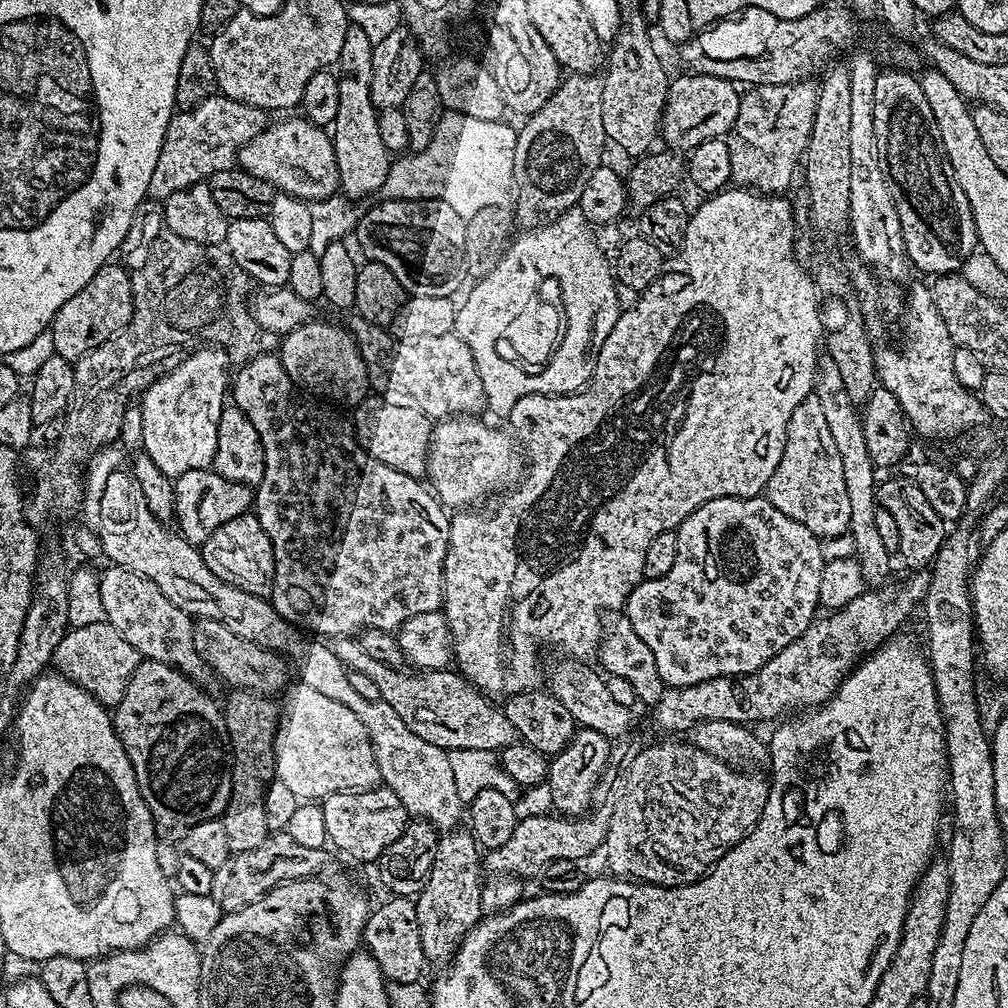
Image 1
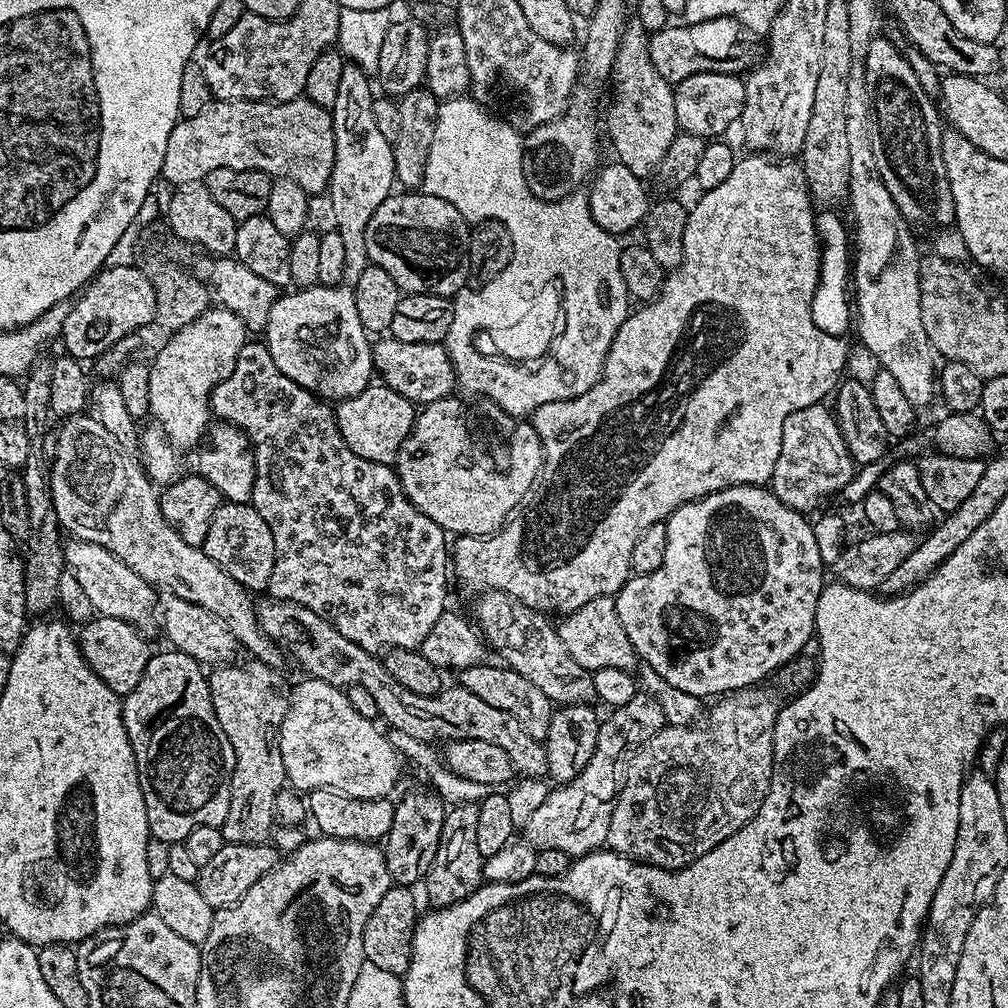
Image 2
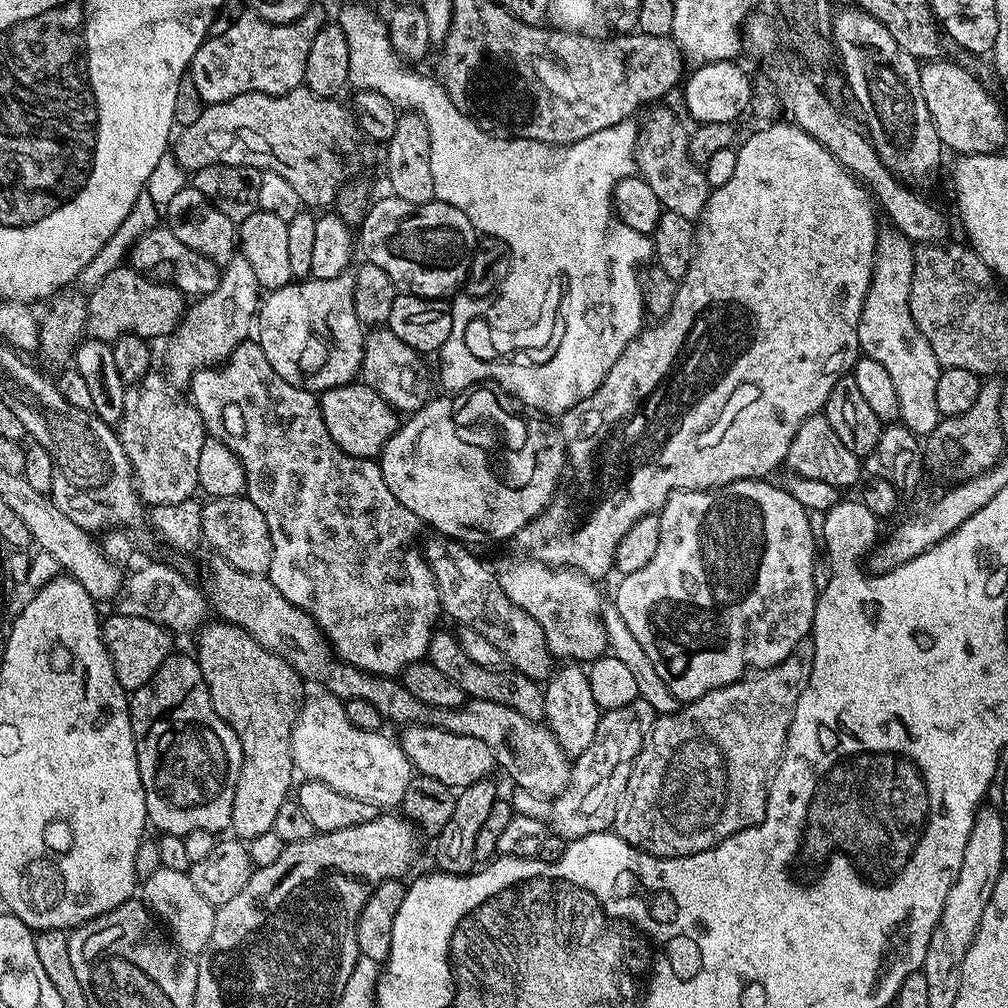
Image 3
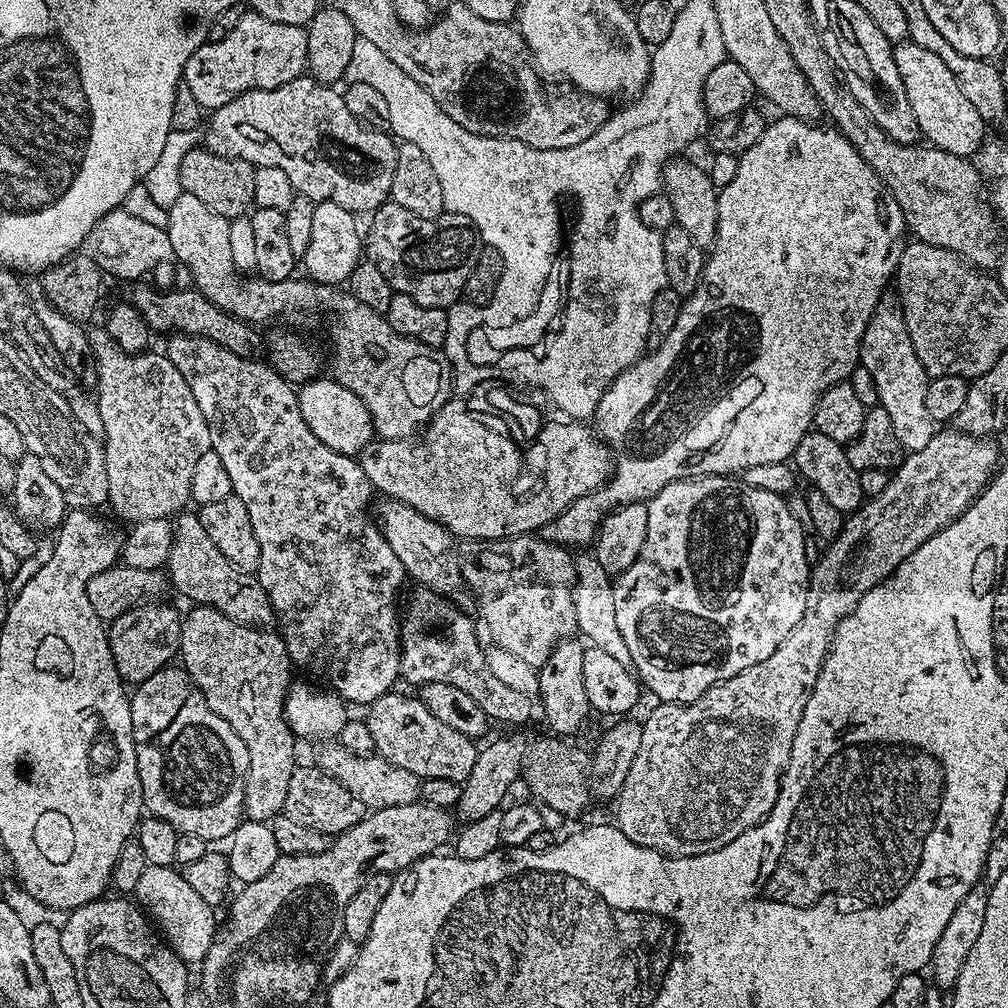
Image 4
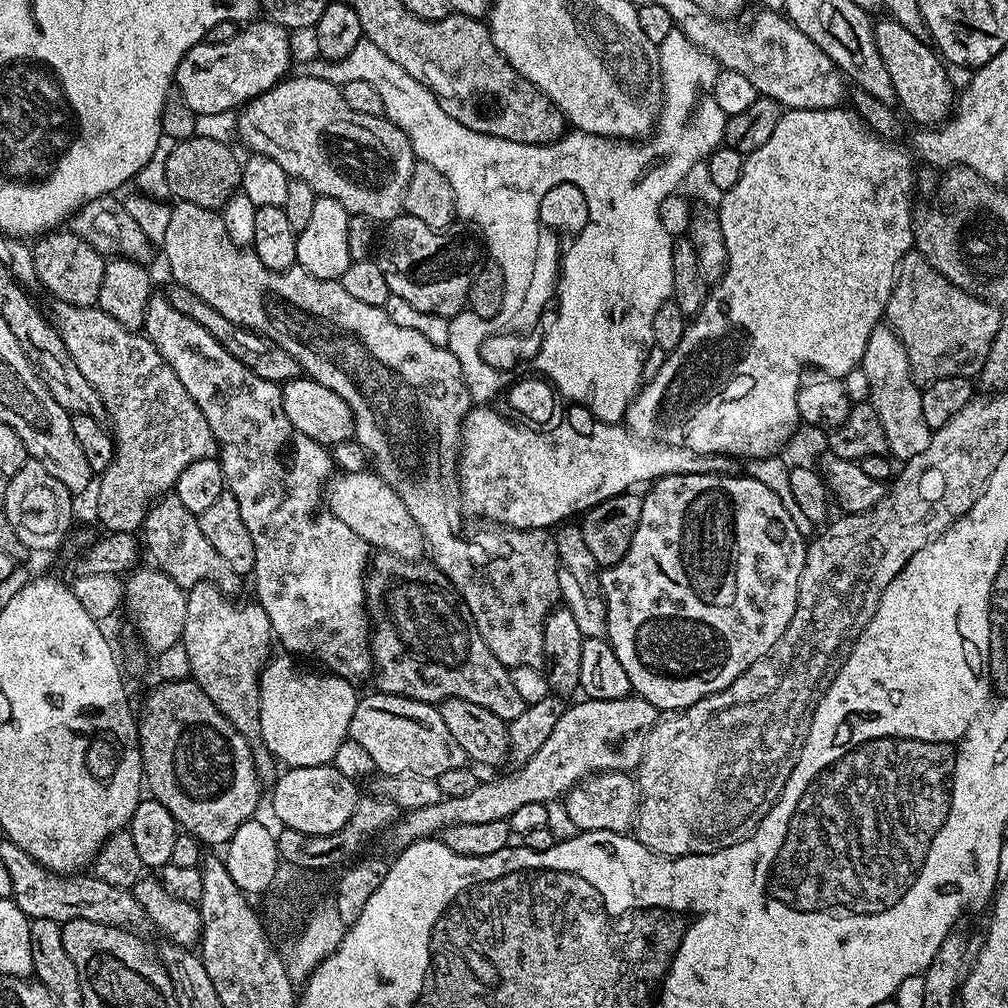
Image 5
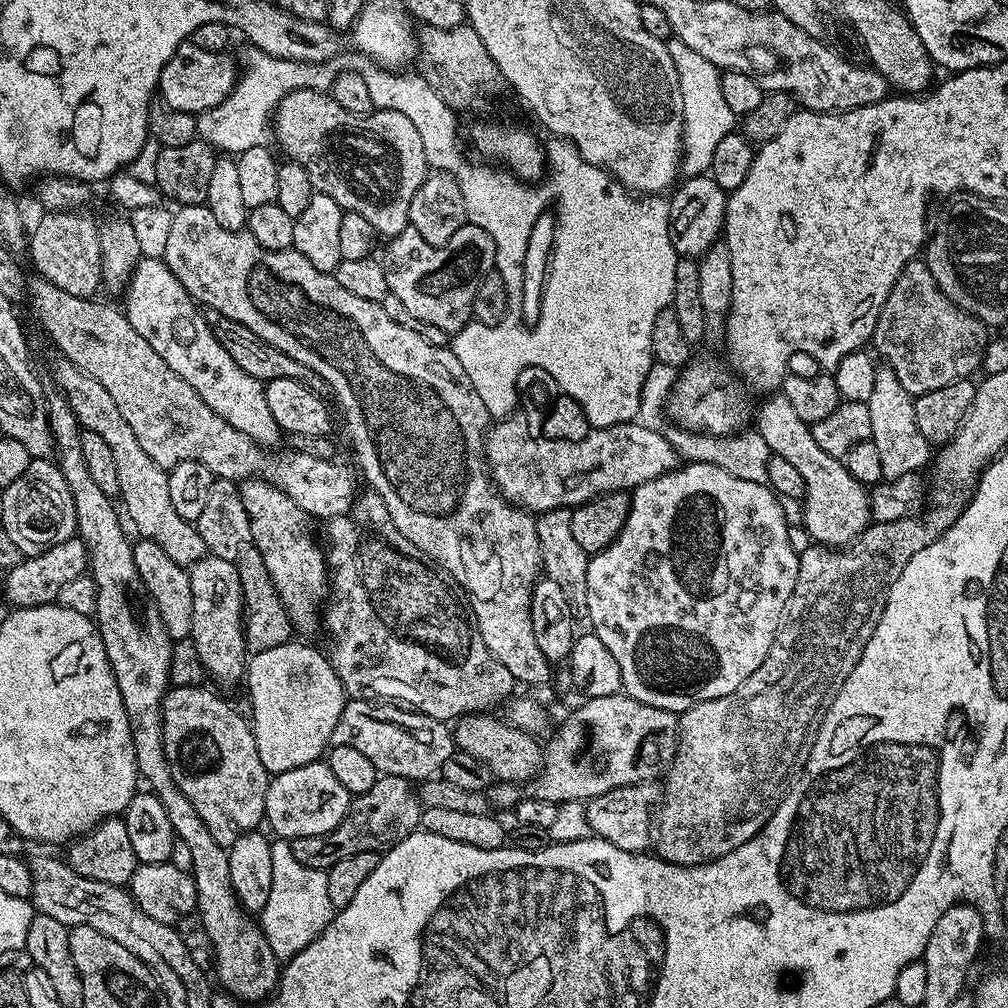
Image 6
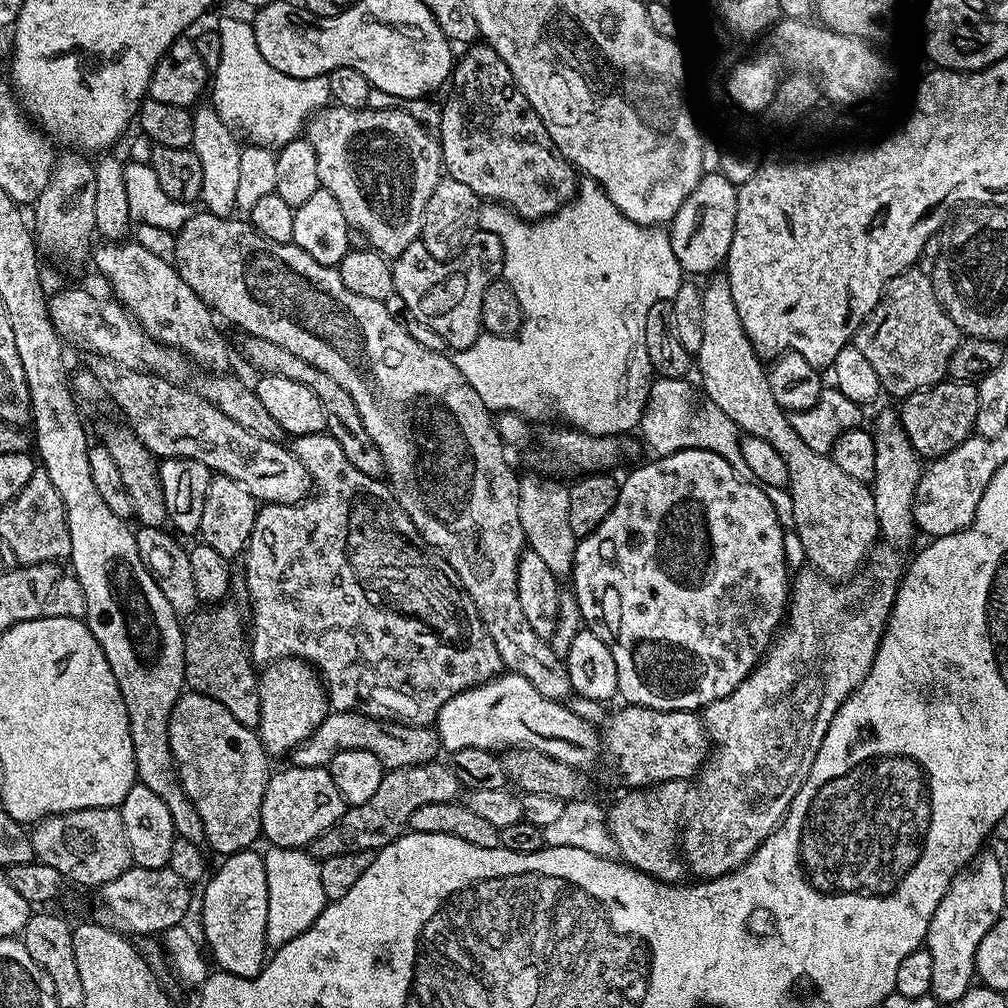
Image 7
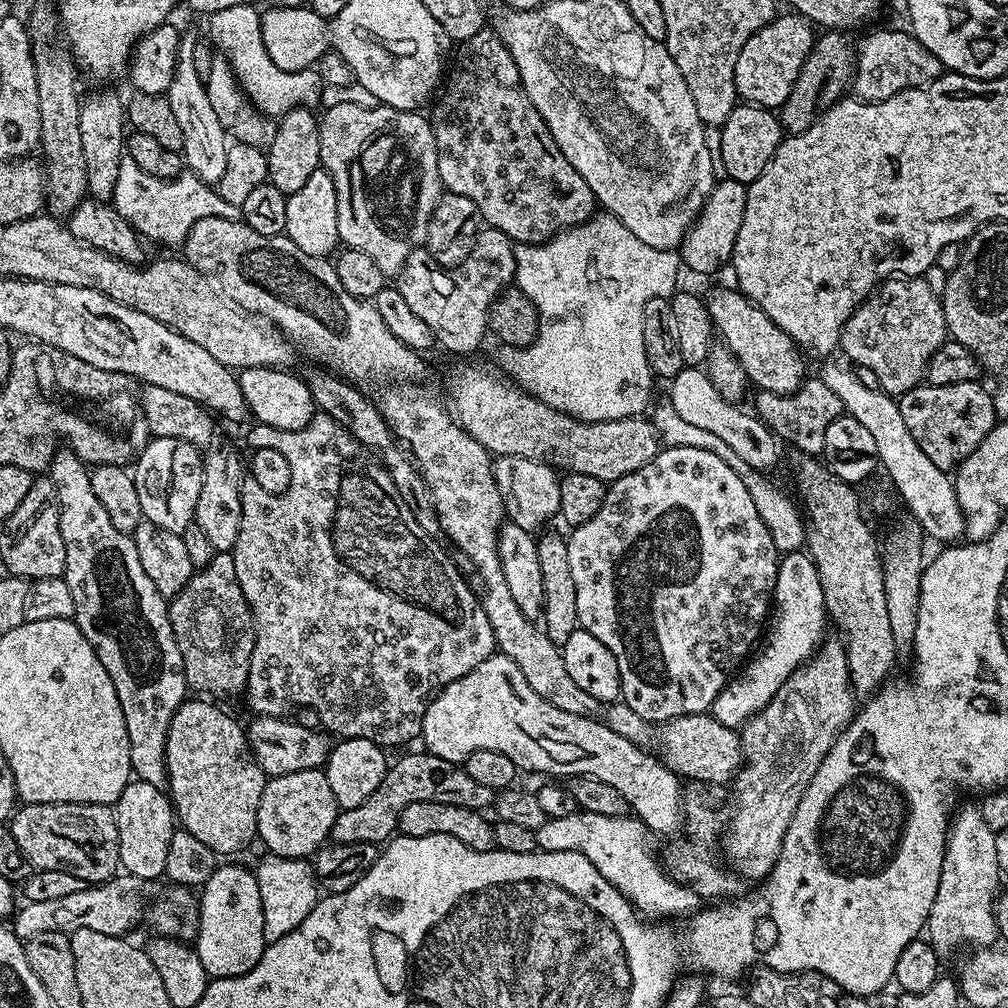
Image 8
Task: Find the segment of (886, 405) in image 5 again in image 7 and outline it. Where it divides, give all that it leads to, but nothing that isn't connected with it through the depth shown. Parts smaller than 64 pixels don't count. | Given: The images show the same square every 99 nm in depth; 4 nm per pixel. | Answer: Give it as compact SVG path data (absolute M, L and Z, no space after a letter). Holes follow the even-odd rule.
M884 409L876 418L876 426L872 428L876 443L874 476L870 483L874 510L878 514L880 536L889 545L908 544L912 535L917 535L916 520L912 517L914 494L920 481L922 457L912 449L912 443L899 422L899 413L894 409Z

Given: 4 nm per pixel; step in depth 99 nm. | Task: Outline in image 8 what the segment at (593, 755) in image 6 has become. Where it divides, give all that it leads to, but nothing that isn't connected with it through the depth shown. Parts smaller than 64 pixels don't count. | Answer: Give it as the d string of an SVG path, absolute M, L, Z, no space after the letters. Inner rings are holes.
M708 712L679 716L667 721L665 728L668 728L664 732L664 740L668 743L668 757L666 757L668 769L685 781L727 785L740 771L745 758L744 746L740 743L740 732L730 726L722 726L722 722L718 722Z

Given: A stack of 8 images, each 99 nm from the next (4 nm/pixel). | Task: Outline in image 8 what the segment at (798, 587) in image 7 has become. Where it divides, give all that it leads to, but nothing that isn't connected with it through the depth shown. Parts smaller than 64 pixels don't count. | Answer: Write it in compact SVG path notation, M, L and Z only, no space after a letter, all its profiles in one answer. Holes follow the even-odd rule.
M828 638L804 665L794 670L794 674L790 674L786 682L782 682L782 690L774 694L770 703L743 725L740 743L744 746L745 758L734 777L734 811L722 837L722 856L727 867L745 881L763 881L776 865L786 830L794 818L794 810L798 810L798 802L802 802L802 794L806 794L806 786L810 786L810 778L814 778L818 766L822 766L822 758L826 758L840 733L852 720L852 700L854 701L854 693L846 650L839 639Z

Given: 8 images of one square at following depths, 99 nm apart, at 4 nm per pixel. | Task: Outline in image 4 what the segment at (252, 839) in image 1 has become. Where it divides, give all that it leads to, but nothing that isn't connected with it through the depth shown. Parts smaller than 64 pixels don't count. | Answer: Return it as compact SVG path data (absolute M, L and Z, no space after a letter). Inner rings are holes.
M192 606L189 607L189 612L186 611L183 613L182 619L180 621L180 651L178 653L179 663L182 665L185 672L190 674L190 678L196 683L198 686L198 690L202 690L202 694L206 698L206 702L210 706L210 710L214 710L214 714L218 714L221 716L223 720L226 722L230 722L230 726L234 730L234 734L238 734L238 738L242 738L242 742L246 742L246 754L248 755L248 769L246 770L246 782L244 783L244 816L250 820L258 820L261 822L270 822L275 816L281 815L284 811L284 803L286 802L286 789L290 786L290 774L294 774L294 770L298 767L298 760L296 760L296 744L298 744L297 739L294 737L293 732L288 726L287 721L284 716L284 701L287 698L288 690L290 685L293 683L294 677L292 677L292 672L294 673L294 665L291 660L288 659L288 651L286 650L286 646L284 645L284 637L281 635L279 631L276 632L268 632L272 630L265 630L260 626L249 626L246 624L239 624L238 622L234 622L230 618L226 618L226 614L222 614L218 610L214 610L213 608L206 608L203 606Z

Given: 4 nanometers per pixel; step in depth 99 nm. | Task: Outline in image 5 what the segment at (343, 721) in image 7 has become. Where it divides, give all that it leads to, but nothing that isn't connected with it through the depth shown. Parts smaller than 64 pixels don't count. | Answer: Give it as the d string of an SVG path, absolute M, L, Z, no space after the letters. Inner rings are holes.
M373 690L369 696L361 695L357 706L354 707L348 735L351 740L358 742L358 746L363 746L370 753L370 758L374 758L376 772L385 776L418 774L435 778L446 774L446 770L463 768L466 764L462 746L458 746L458 742L454 742L446 722L442 722L439 707L423 704L421 700L412 700L408 696L396 696L393 692Z

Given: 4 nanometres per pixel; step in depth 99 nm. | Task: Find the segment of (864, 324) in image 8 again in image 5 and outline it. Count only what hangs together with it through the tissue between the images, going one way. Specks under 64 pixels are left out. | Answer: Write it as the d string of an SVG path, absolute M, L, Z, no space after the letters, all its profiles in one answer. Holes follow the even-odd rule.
M915 250L900 259L896 285L884 308L887 327L900 339L909 358L912 379L920 386L955 376L979 377L998 334L1000 313L997 305L987 304L954 286L938 274L936 265L926 262Z

